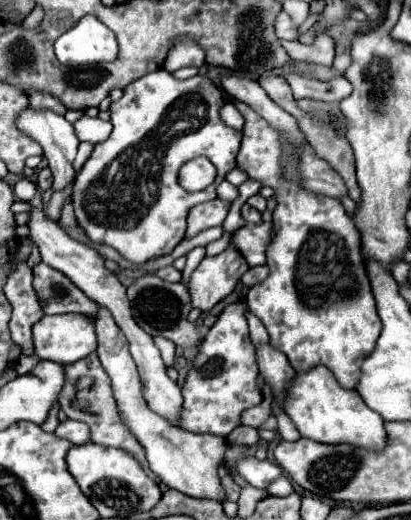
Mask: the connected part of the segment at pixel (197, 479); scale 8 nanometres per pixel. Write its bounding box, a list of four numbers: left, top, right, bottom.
[96,306,226,502]

